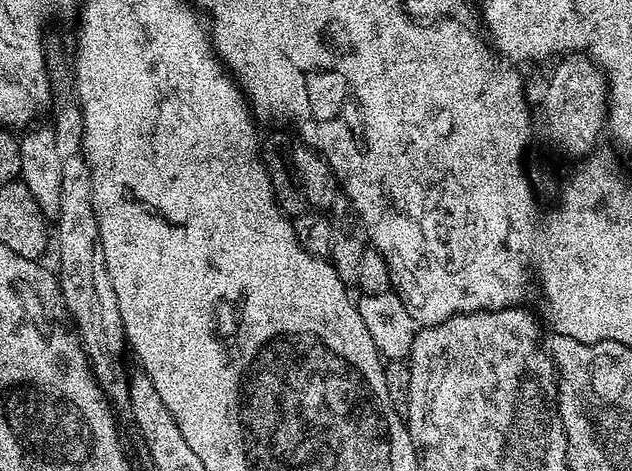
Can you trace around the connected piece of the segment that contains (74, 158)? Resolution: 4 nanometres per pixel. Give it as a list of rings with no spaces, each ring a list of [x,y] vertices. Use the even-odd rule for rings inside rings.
[[[75,104],[64,105],[56,113],[54,120],[56,131],[56,147],[58,149],[58,163],[62,165],[62,201],[60,203],[60,216],[54,221],[54,241],[60,244],[60,269],[58,268],[58,280],[60,283],[60,295],[63,308],[67,316],[72,317],[71,324],[78,334],[84,352],[88,355],[88,363],[96,375],[96,383],[103,390],[103,396],[113,406],[115,404],[121,411],[128,408],[128,378],[120,366],[120,356],[126,353],[126,342],[124,339],[124,324],[122,315],[118,311],[118,299],[114,295],[114,285],[110,283],[110,275],[106,271],[104,252],[100,246],[98,225],[96,223],[96,212],[92,209],[92,188],[88,175],[88,165],[84,162],[84,150],[82,138],[84,132],[80,126],[80,110]]]

